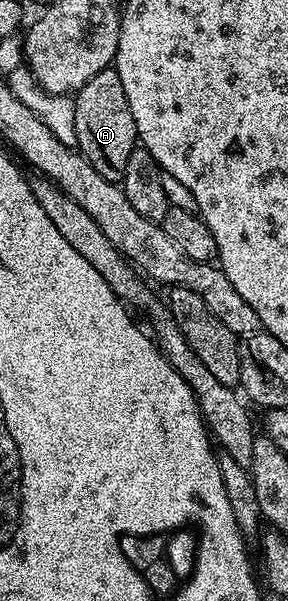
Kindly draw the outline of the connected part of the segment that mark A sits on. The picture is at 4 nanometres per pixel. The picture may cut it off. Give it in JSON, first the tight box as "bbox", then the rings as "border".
{"bbox":[74,69,138,185],"border":[[[115,69],[102,73],[94,73],[82,89],[75,92],[74,98],[74,133],[76,147],[106,181],[117,185],[123,184],[126,165],[130,162],[130,153],[138,146],[134,113],[130,113],[130,105],[126,101],[126,93],[122,93],[122,81]]]}

